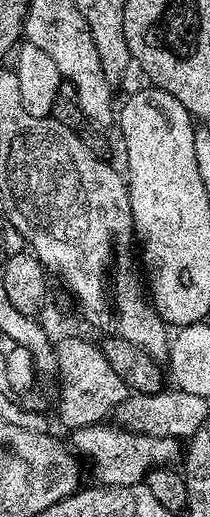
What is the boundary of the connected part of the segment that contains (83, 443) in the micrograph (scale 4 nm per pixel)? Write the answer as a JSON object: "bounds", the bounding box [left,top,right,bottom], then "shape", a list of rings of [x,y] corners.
{"bounds":[70,423,182,488],"shape":[[[111,423],[88,424],[71,433],[70,447],[77,457],[92,463],[92,472],[101,485],[121,488],[138,484],[152,468],[166,468],[175,465],[182,456],[182,444],[174,436],[147,436],[137,432],[125,432],[123,427]]]}

